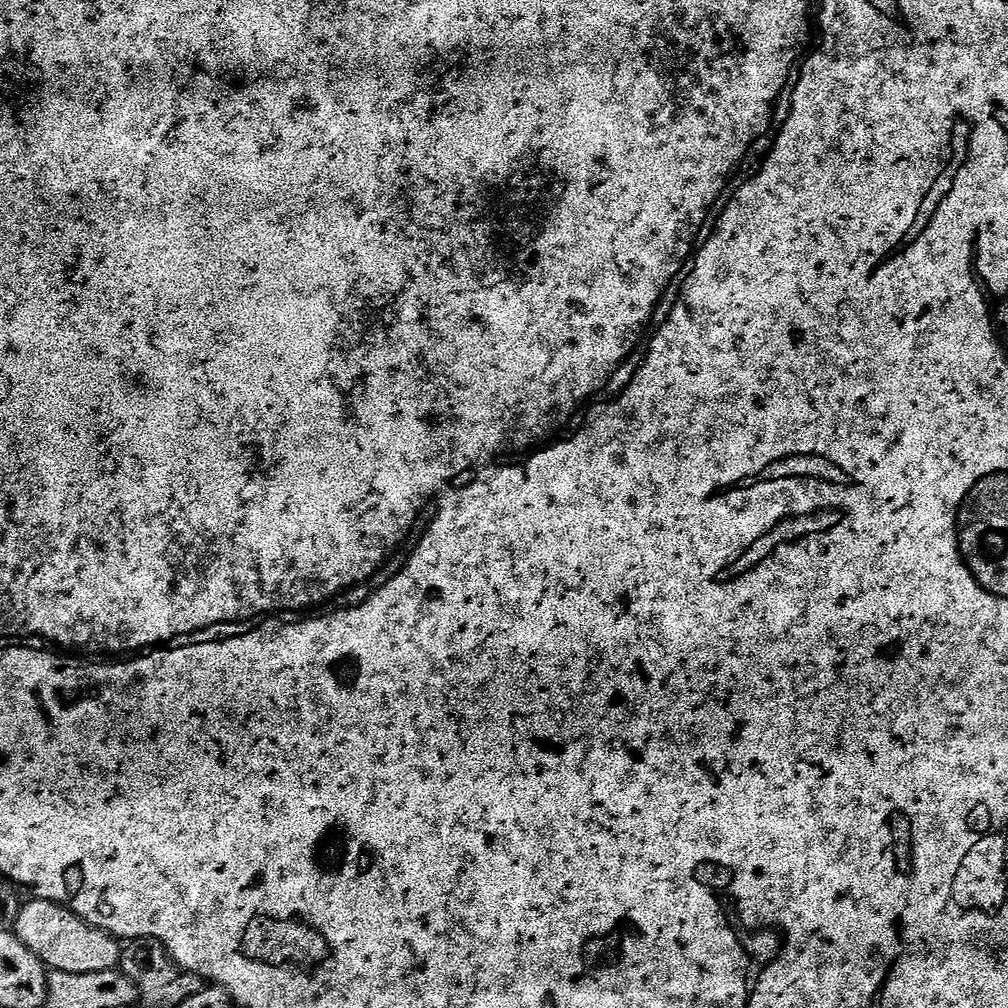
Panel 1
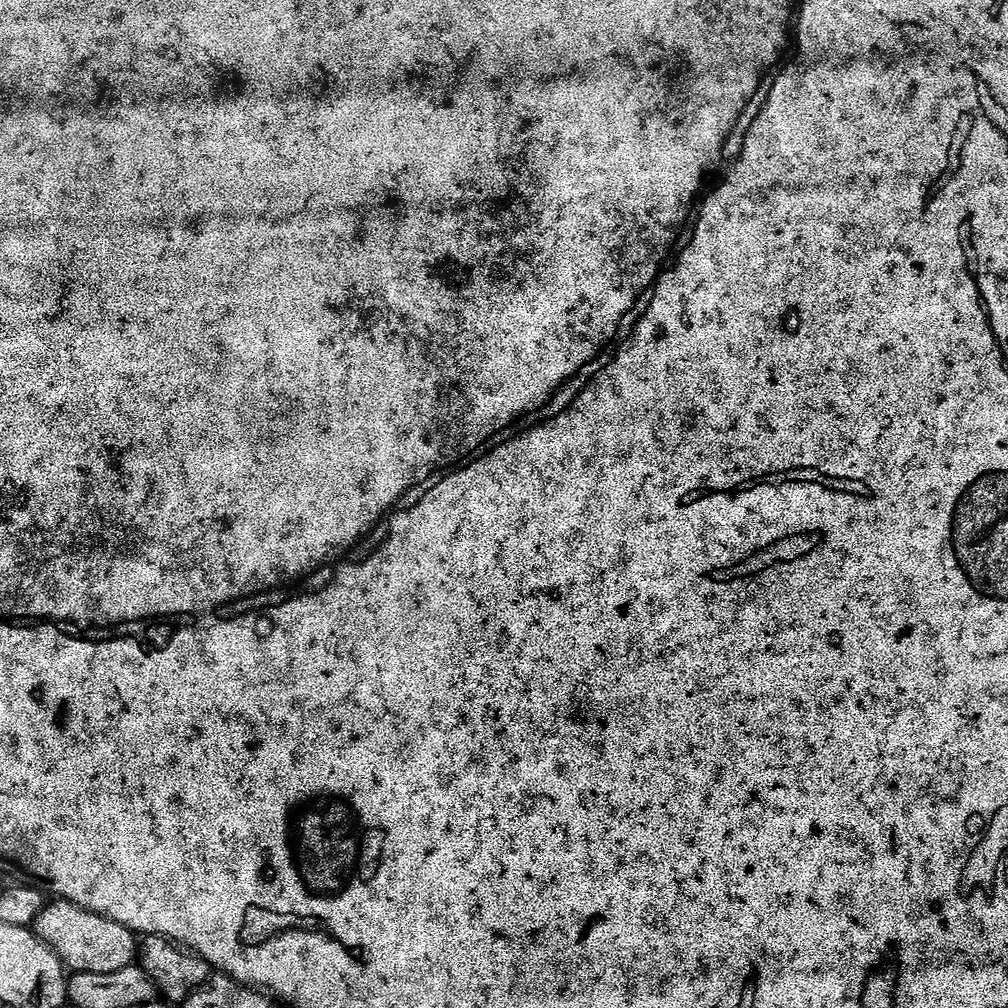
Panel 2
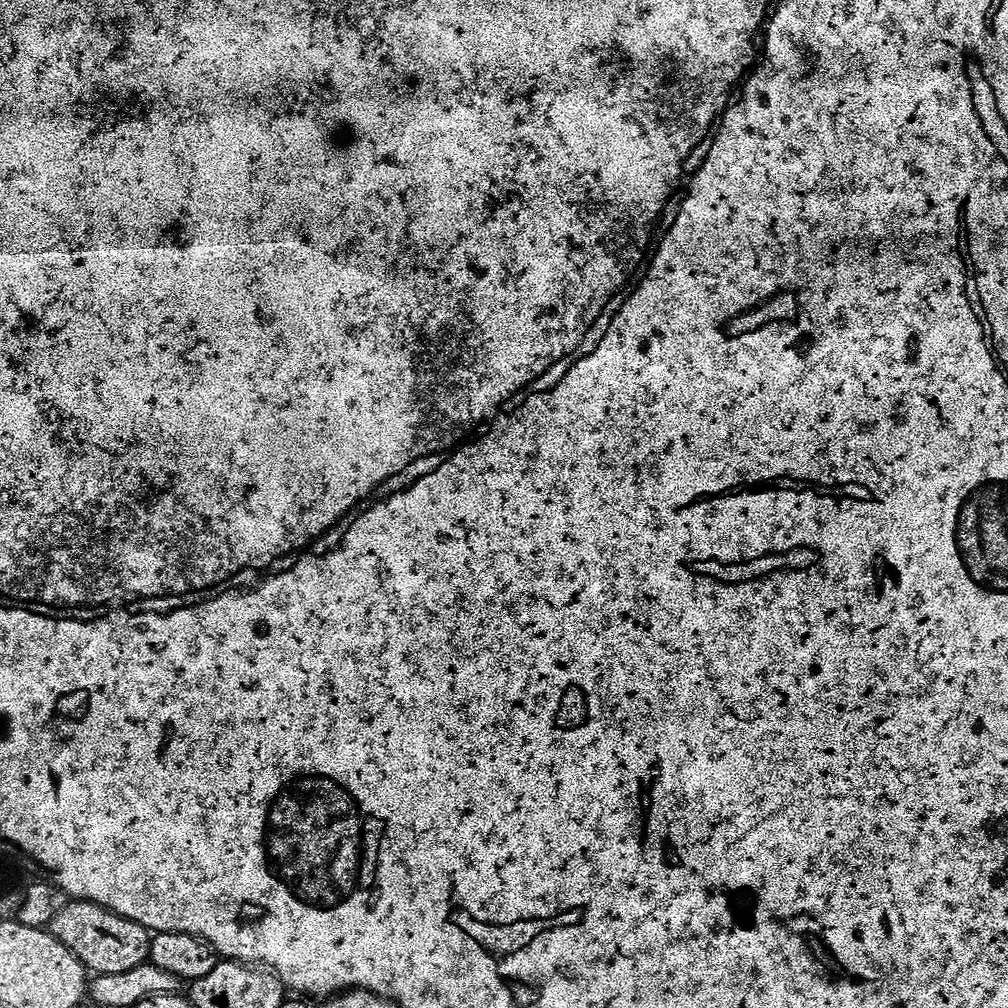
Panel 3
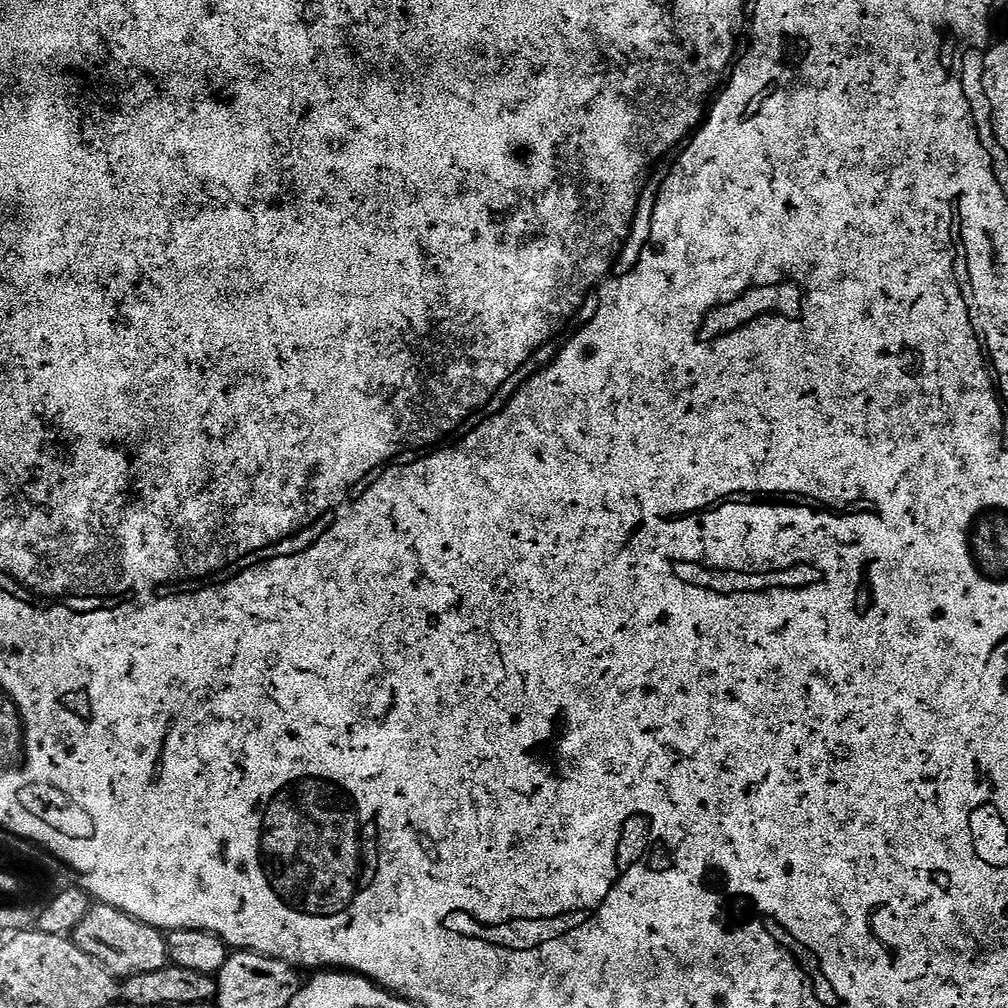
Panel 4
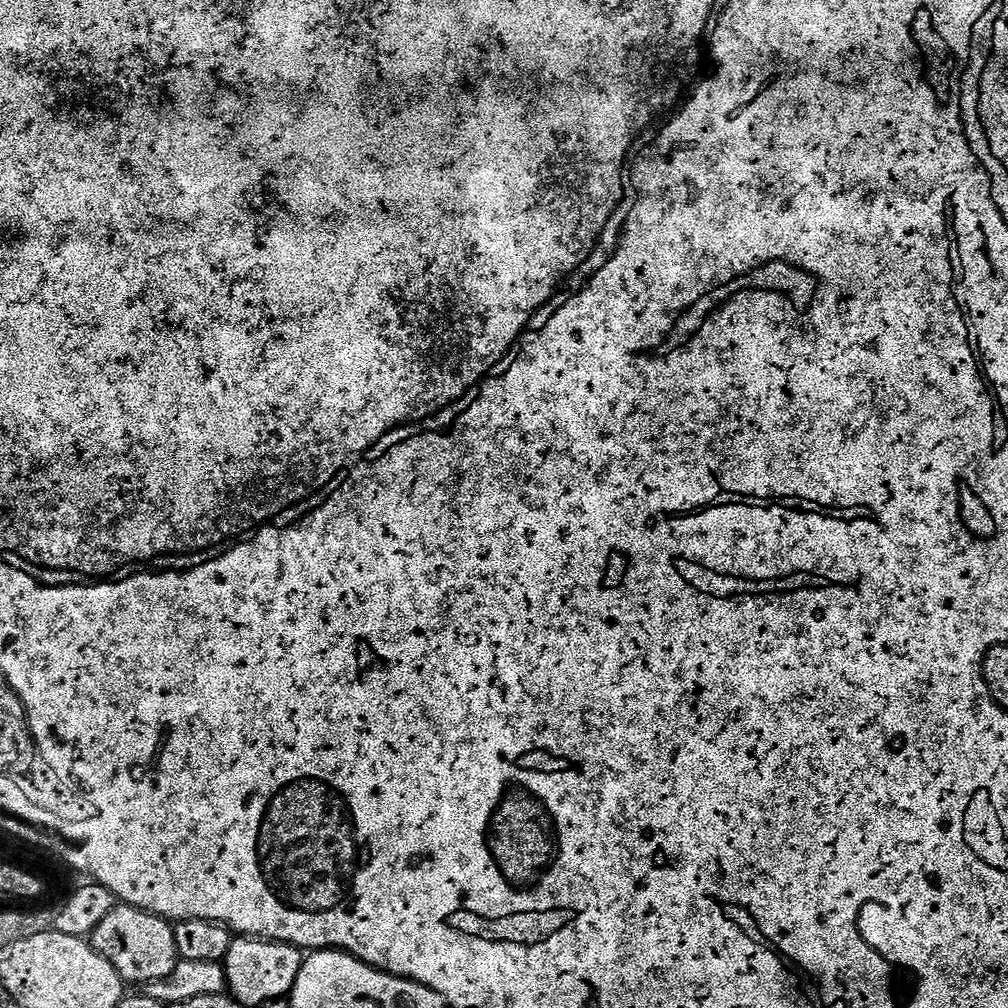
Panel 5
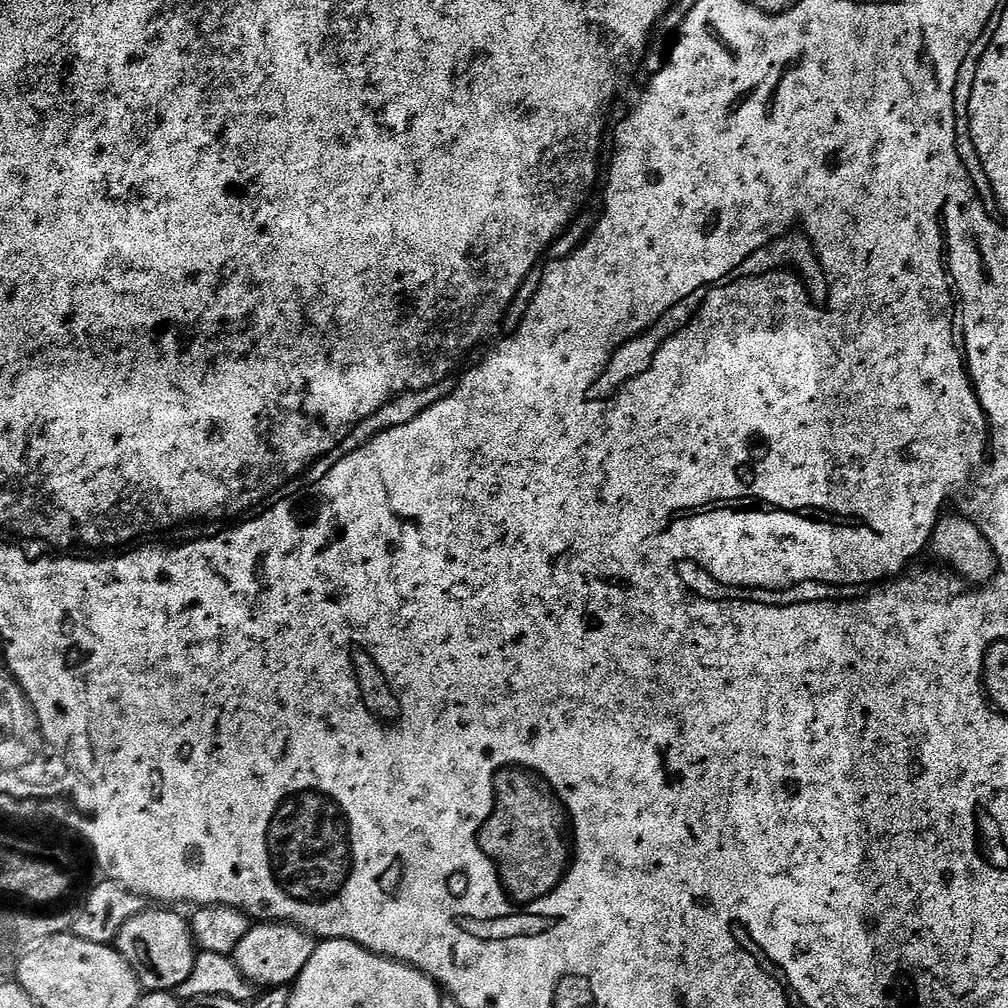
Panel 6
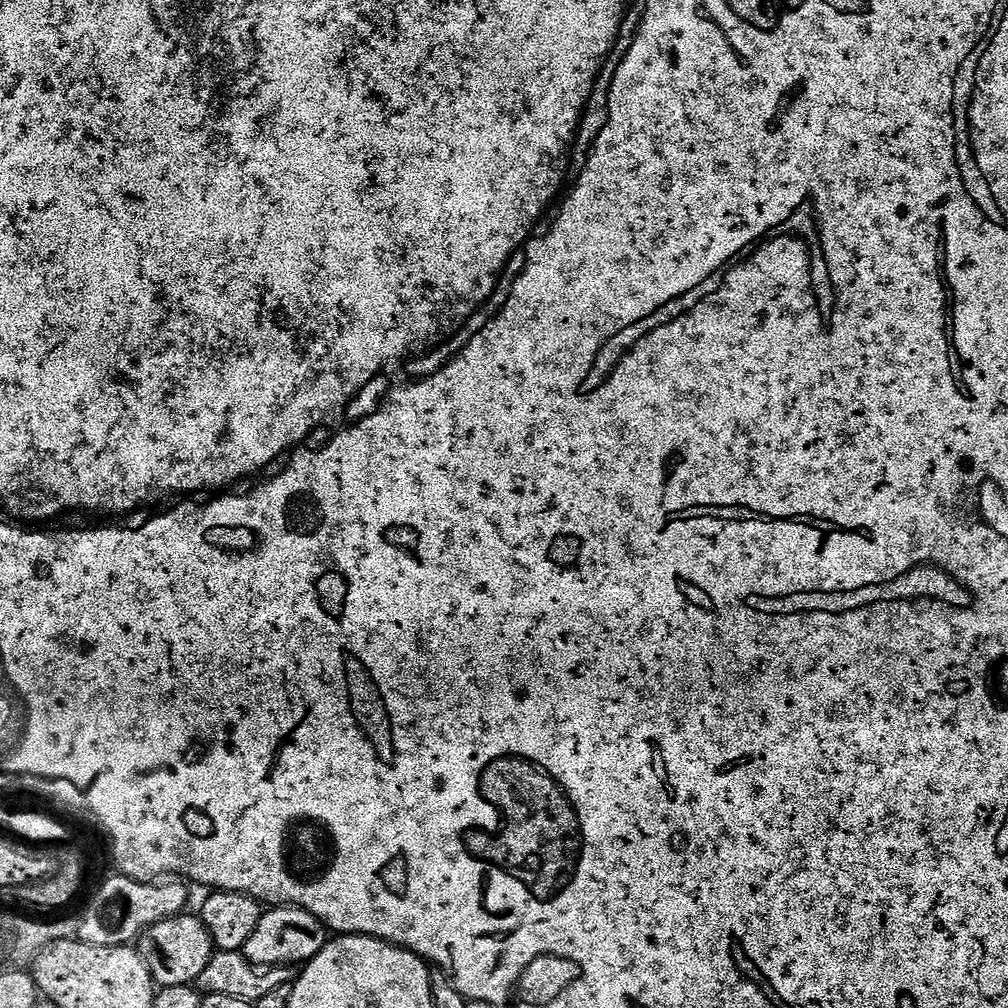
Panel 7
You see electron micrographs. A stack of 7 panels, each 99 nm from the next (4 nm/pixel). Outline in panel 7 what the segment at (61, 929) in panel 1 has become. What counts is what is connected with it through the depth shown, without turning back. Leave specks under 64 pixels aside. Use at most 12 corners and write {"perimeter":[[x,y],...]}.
{"perimeter":[[199,915],[141,932],[138,951],[160,988],[195,985],[214,951]]}

